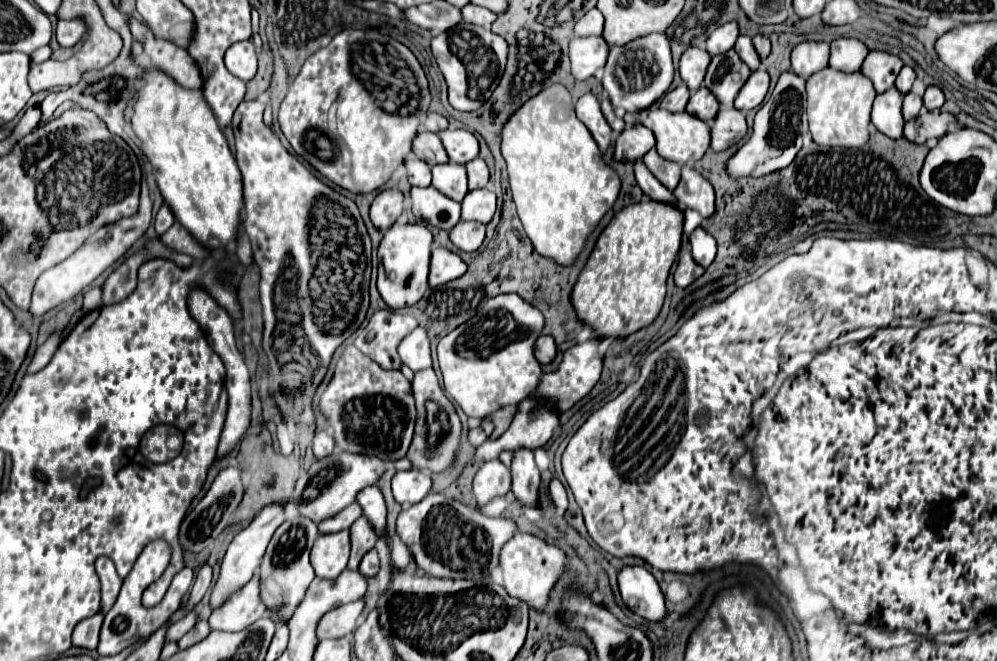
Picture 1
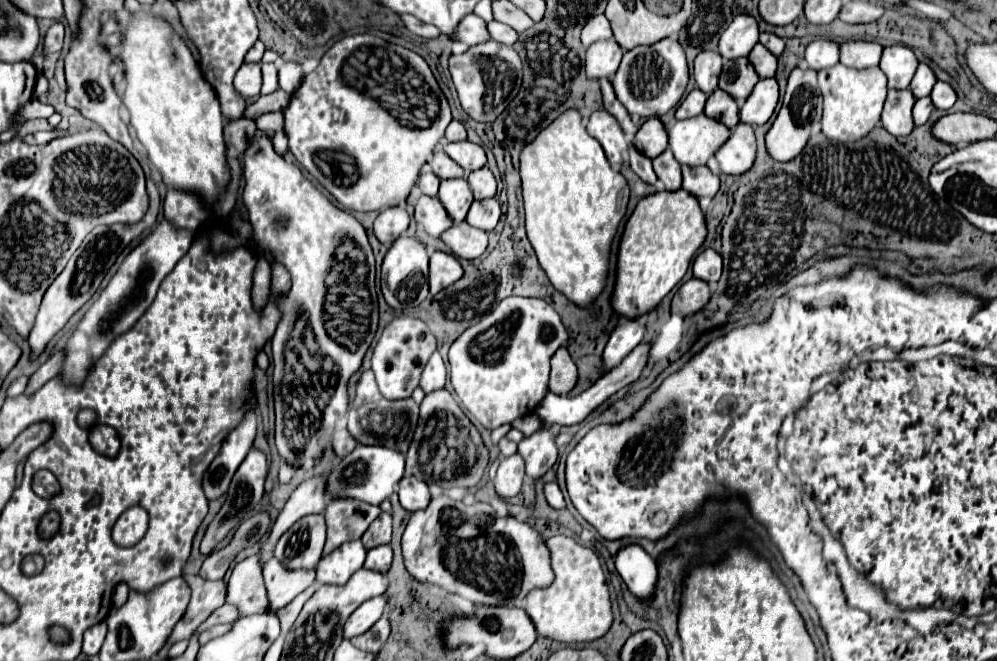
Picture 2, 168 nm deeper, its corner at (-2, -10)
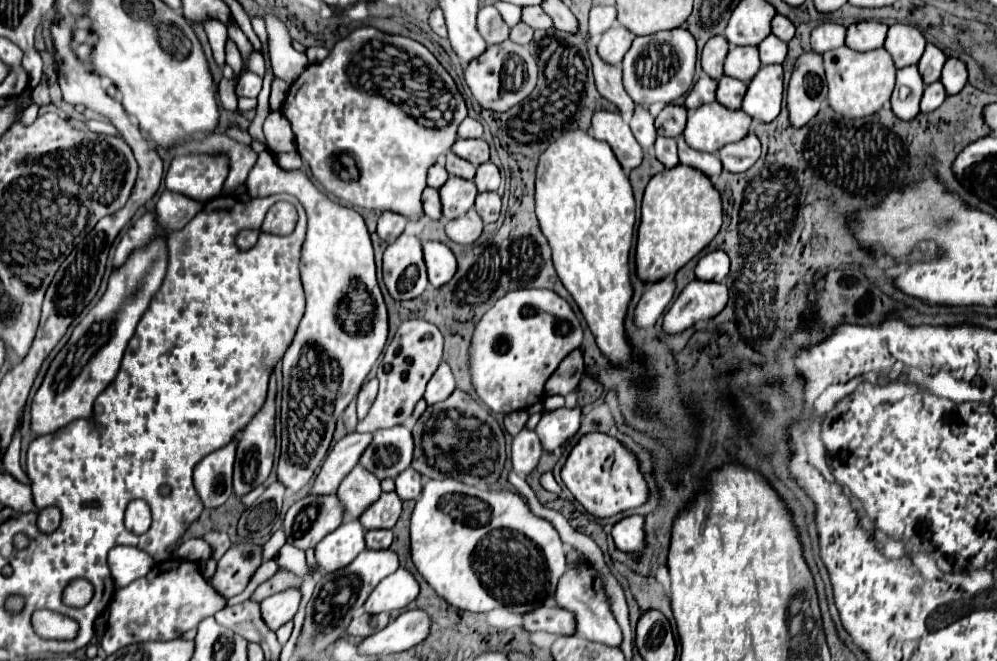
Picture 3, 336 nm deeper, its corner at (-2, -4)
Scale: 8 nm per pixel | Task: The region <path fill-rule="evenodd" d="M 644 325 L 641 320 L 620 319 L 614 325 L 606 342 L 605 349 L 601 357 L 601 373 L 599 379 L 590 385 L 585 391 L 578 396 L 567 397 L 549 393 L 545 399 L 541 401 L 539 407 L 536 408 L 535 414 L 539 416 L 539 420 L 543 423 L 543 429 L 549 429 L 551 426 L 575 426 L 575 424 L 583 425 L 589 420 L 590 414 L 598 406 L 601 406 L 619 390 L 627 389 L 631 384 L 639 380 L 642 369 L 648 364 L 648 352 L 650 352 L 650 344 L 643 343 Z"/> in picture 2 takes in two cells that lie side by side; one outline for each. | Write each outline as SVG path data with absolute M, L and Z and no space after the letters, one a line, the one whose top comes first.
M620 319L614 325L601 357L602 375L610 372L625 359L628 352L644 339L644 325L641 320Z
M641 341L636 348L627 353L625 359L615 368L611 369L607 374L601 375L593 385L590 385L589 388L578 394L578 396L567 397L566 395L562 396L553 393L547 394L534 412L543 423L543 429L549 429L551 426L570 427L575 426L575 424L583 425L583 420L587 422L593 410L601 406L607 398L610 398L619 390L627 389L631 384L639 380L642 369L648 364L648 352L650 352L650 344Z

